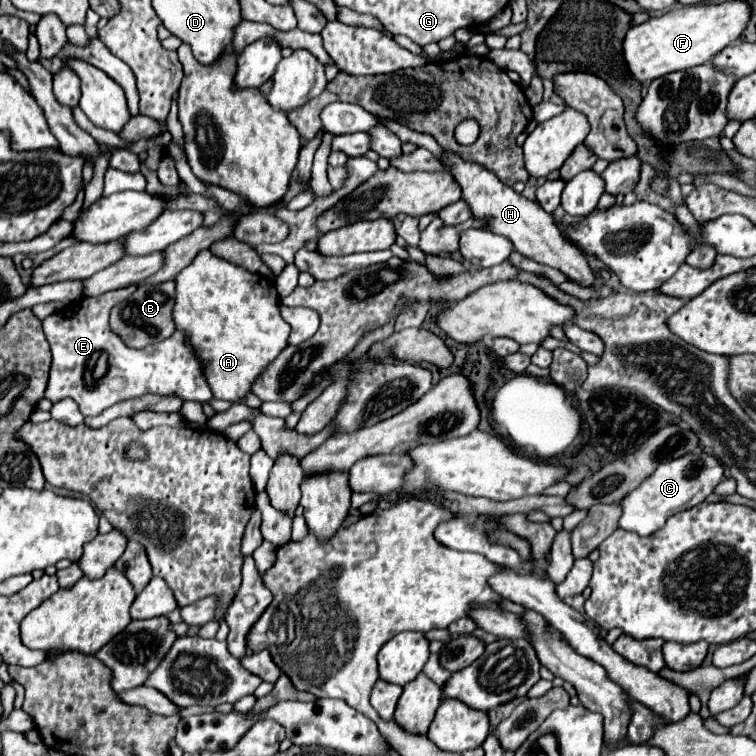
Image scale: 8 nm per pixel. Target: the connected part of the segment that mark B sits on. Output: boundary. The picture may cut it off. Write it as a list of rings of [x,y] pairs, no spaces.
[[[174,282],[164,284],[146,284],[138,286],[128,300],[116,304],[110,312],[110,328],[116,332],[124,344],[130,348],[146,348],[148,344],[166,340],[174,334],[174,322],[172,322],[172,306],[174,306]]]

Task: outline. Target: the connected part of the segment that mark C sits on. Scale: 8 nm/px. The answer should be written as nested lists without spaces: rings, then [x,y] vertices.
[[[696,452],[696,454],[688,454],[676,460],[664,462],[636,490],[624,496],[624,500],[620,502],[622,516],[618,520],[618,528],[636,532],[638,536],[648,536],[656,532],[658,528],[662,528],[666,520],[674,516],[676,512],[688,510],[704,502],[720,484],[722,476],[724,476],[722,464],[714,456],[704,454],[704,452]]]

